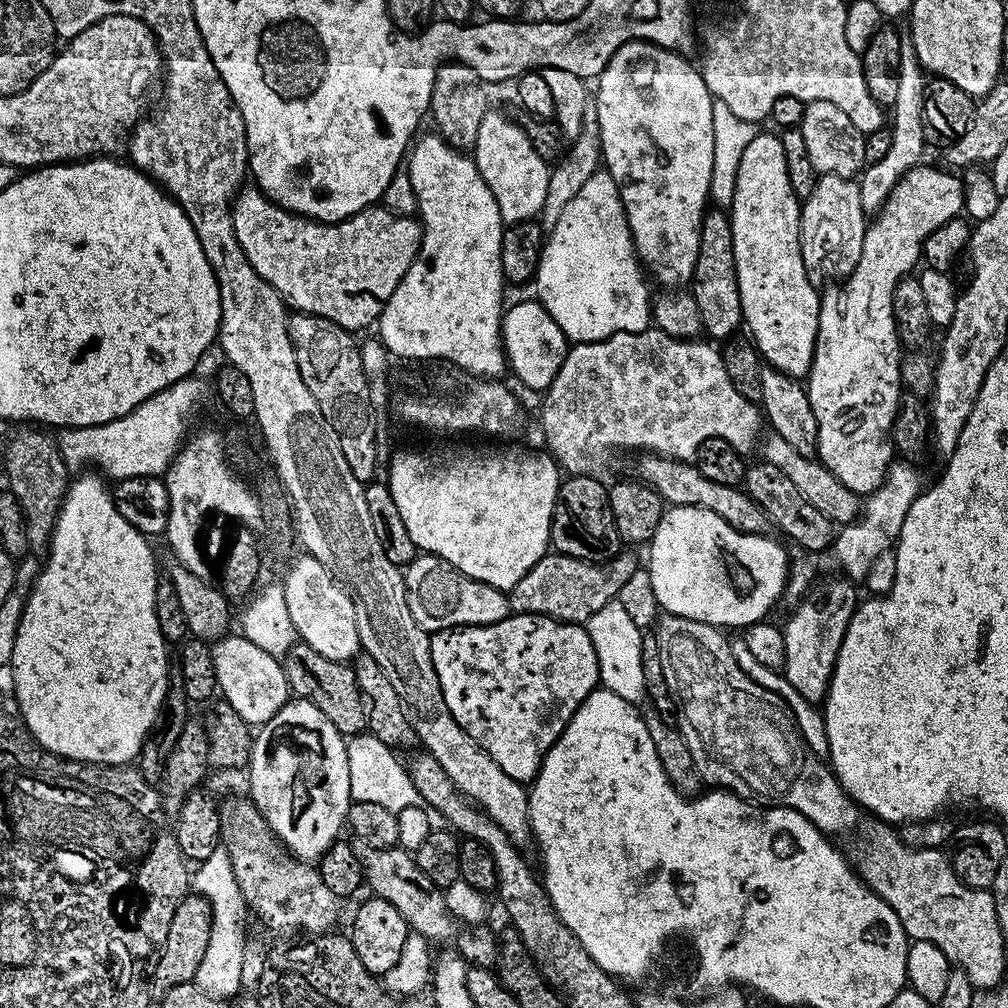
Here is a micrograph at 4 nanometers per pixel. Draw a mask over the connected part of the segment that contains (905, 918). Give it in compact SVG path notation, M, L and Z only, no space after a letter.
M874 818L870 822L870 838L862 859L856 862L862 883L894 910L911 941L928 941L938 946L949 963L967 973L973 987L980 990L997 987L1006 970L1006 945L991 891L963 884L941 849L912 849L885 821Z

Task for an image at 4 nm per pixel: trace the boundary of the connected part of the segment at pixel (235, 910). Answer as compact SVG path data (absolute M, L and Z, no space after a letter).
M223 847L214 850L210 858L199 861L190 876L193 891L202 896L211 906L211 932L206 955L198 966L195 984L211 996L226 1000L233 997L242 982L246 952L246 926L250 911L245 903L241 888L237 886L232 863Z

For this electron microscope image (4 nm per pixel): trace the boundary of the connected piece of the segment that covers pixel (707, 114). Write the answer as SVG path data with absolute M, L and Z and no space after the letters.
M633 42L624 44L610 58L610 62L600 73L598 83L594 88L594 103L598 114L598 126L600 127L600 137L602 138L603 167L616 180L616 185L622 198L624 213L628 219L628 229L632 235L632 244L636 247L636 254L640 258L640 263L646 269L647 275L653 281L660 284L678 284L674 286L684 286L691 281L694 262L698 258L698 242L700 241L700 223L704 213L710 204L708 191L710 190L710 178L714 170L714 110L712 102L714 97L706 86L699 67L687 64L685 57L681 53L670 49L660 48L657 44L647 42Z

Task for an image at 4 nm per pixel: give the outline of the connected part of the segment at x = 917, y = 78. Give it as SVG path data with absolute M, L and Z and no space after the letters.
M901 35L902 62L898 70L898 98L890 105L890 128L892 137L888 140L888 149L880 156L877 164L869 163L858 177L860 193L862 194L862 210L865 214L875 214L886 202L886 198L894 190L894 186L911 168L917 167L924 156L926 141L924 138L924 123L922 122L922 106L924 105L924 90L926 73L918 62L918 54L914 50L911 35Z

